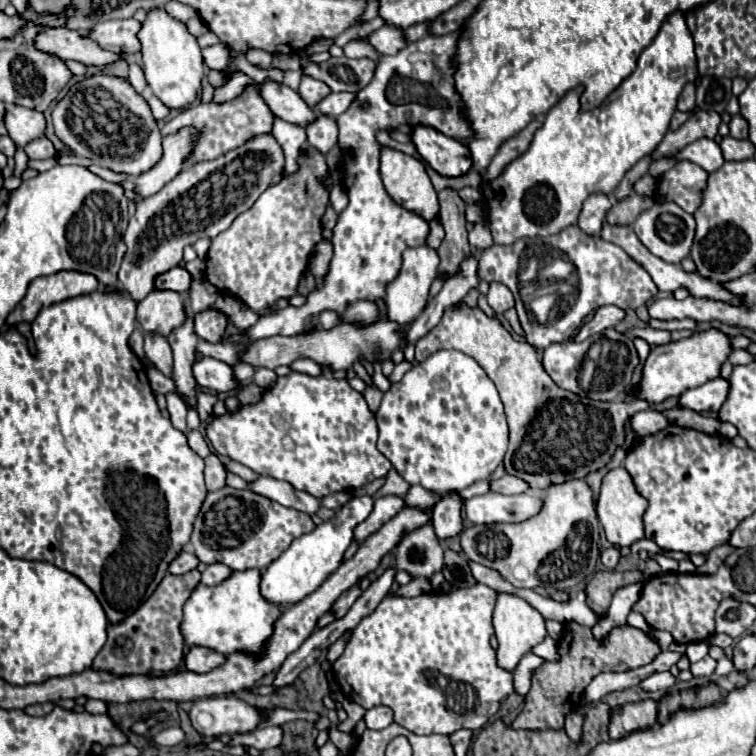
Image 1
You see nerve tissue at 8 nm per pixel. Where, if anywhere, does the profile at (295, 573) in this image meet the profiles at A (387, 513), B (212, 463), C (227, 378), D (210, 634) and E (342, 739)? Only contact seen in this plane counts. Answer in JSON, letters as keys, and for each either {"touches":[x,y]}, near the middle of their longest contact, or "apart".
{"A":{"touches":[362,520]},"B":"apart","C":"apart","D":{"touches":[262,595]},"E":"apart"}

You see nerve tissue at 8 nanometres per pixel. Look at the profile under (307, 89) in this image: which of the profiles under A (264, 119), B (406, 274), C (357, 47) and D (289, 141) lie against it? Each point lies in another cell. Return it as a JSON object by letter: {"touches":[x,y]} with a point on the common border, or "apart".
{"A":"apart","B":"apart","C":"apart","D":"apart"}

